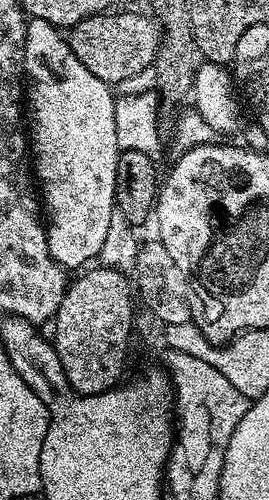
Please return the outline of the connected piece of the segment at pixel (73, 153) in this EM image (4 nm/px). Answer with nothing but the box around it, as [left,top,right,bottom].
[24,19,122,268]

